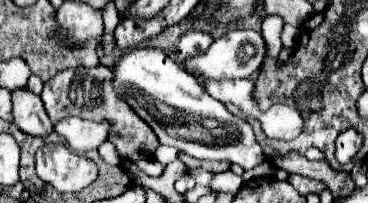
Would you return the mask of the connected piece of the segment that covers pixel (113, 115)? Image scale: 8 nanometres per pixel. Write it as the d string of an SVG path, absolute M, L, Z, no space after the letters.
M96 65L90 69L64 69L58 71L52 79L44 81L42 89L42 101L46 107L46 113L56 125L68 115L82 117L82 119L94 119L94 121L110 121L110 141L116 145L116 151L126 161L136 159L154 159L154 151L160 145L154 137L154 131L114 93L114 87L110 85L110 69L104 65Z

